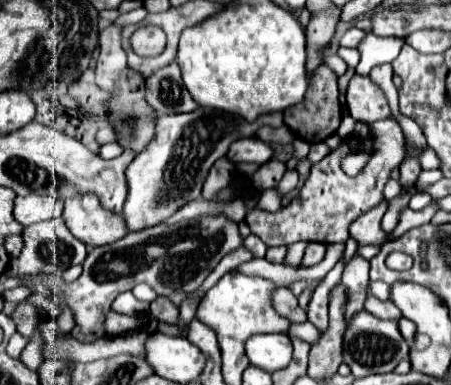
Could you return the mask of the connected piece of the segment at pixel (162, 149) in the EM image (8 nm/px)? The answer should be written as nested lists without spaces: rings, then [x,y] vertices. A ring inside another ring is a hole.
[[[197,107],[191,113],[159,115],[153,141],[143,149],[127,167],[129,197],[123,207],[123,217],[131,231],[147,229],[163,223],[185,203],[201,197],[203,181],[211,165],[227,153],[227,147],[243,137],[253,137],[259,127],[283,125],[283,113],[269,113],[257,117],[257,121],[245,121],[243,117],[221,113],[219,109]]]

